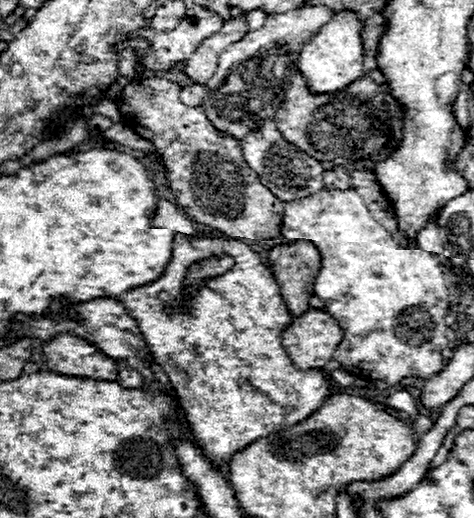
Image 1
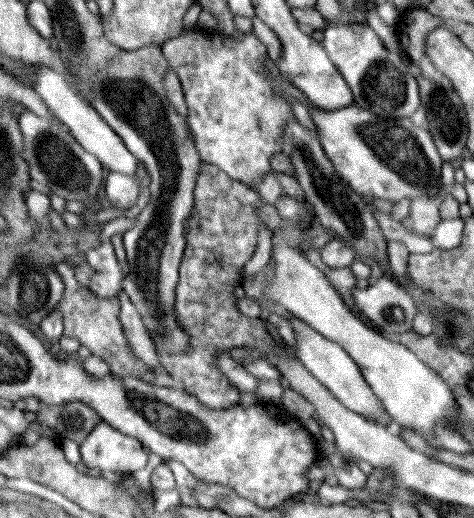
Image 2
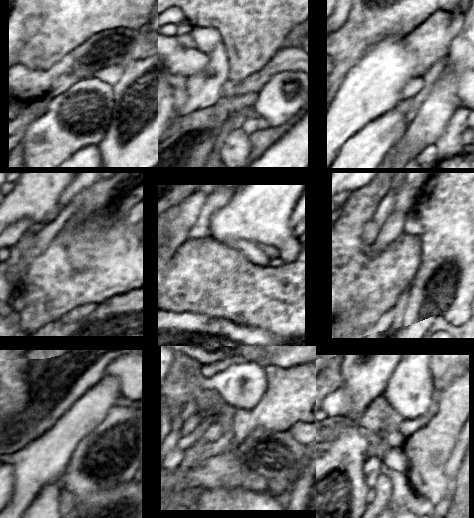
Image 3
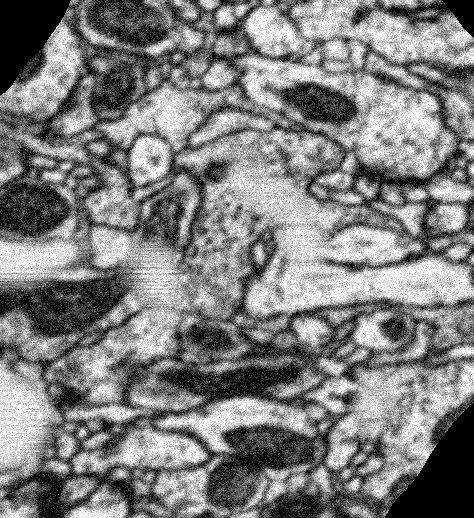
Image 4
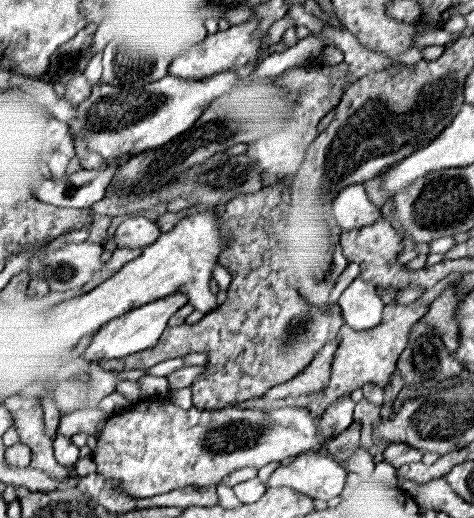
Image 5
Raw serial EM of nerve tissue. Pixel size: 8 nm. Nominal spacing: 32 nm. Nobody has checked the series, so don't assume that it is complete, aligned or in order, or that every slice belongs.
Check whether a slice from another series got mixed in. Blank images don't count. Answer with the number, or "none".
1

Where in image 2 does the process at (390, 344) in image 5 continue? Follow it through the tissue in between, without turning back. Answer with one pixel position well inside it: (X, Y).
(95, 322)

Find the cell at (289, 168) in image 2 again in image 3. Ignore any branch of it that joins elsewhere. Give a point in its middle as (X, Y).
(138, 212)

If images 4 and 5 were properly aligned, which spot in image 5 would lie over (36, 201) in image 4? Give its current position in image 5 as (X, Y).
(442, 215)

